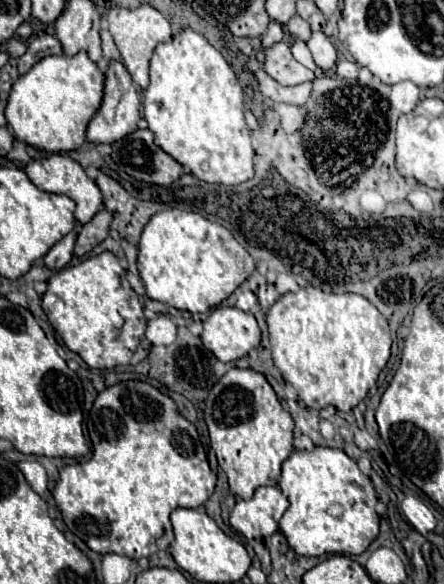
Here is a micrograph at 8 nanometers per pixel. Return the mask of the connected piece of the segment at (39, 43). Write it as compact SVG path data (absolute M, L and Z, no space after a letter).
M40 35L30 41L26 53L18 59L18 73L24 75L34 63L44 59L46 55L62 55L62 45L54 35Z

